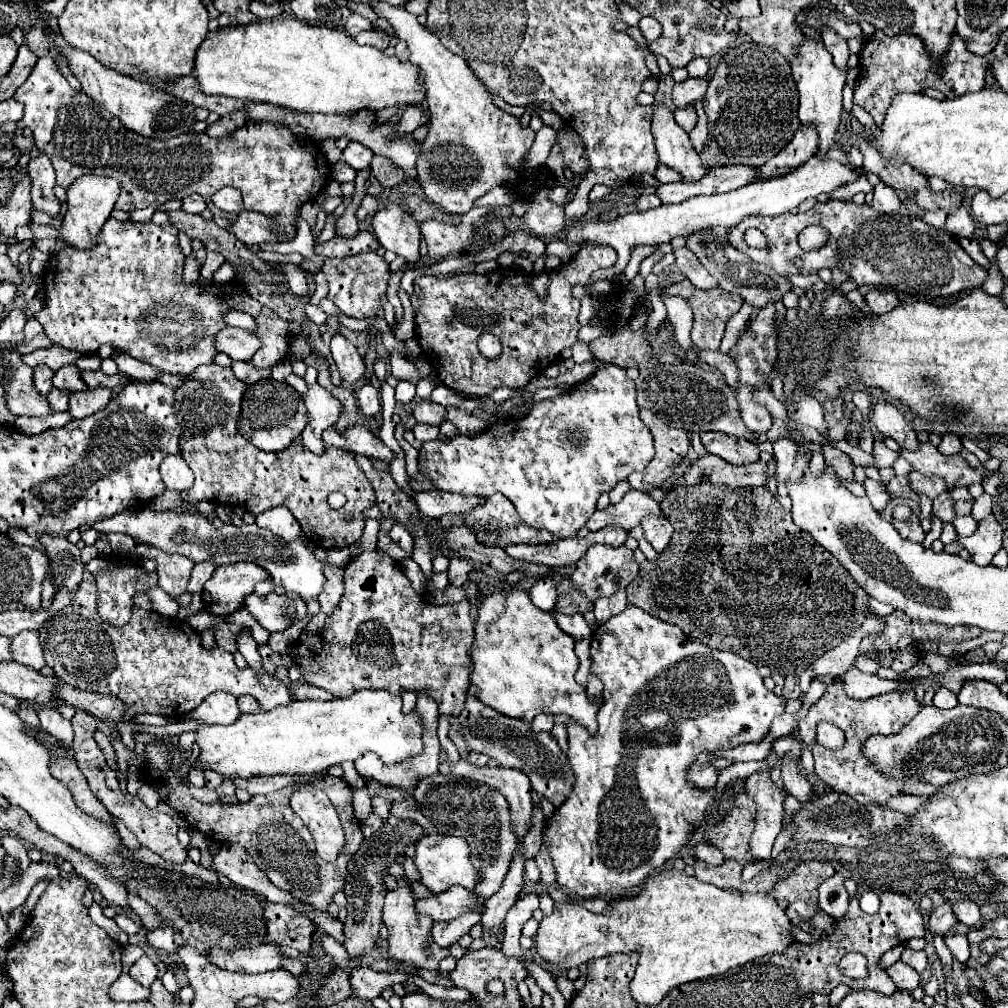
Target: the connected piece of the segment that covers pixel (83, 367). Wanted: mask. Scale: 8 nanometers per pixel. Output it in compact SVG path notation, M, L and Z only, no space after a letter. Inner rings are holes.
M85 354L77 360L77 368L81 371L95 371L101 366L101 358L99 354Z

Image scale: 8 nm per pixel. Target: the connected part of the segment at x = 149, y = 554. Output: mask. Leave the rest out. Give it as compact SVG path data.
M139 544L139 558L153 560L157 564L157 584L171 596L179 598L187 592L193 562L183 554L169 554L149 544Z

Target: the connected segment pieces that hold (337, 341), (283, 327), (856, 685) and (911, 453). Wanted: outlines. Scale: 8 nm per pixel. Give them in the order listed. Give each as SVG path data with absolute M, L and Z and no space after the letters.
M335 334L331 338L331 356L341 372L343 382L357 382L365 372L365 362L357 352L357 346L351 344L343 334Z
M265 306L263 316L257 318L259 328L255 332L261 336L261 352L257 352L257 356L253 356L253 360L249 362L255 368L275 366L287 356L287 350L289 350L287 322L281 320L277 314L275 318L271 318L271 314L275 312Z
M851 668L845 676L841 676L845 682L845 692L857 700L867 700L877 694L885 694L891 690L913 690L909 682L895 682L881 678L877 674L867 674L857 668Z
M923 442L915 450L901 450L901 456L917 472L927 474L927 476L933 474L933 476L945 478L949 488L955 488L957 484L969 486L973 482L983 480L983 474L969 468L969 464L965 464L965 460L959 454L943 456L943 454L939 454L939 450L931 442Z

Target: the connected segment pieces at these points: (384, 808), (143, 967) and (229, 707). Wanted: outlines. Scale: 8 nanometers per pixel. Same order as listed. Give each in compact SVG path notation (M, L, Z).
M375 796L373 798L373 812L377 816L381 816L385 820L389 816L389 810L391 810L391 804L387 804L387 800L383 796Z
M141 956L129 970L129 976L137 980L141 986L149 988L157 980L157 966L149 956Z
M213 692L191 712L191 718L203 724L233 724L239 714L235 696L227 692Z

